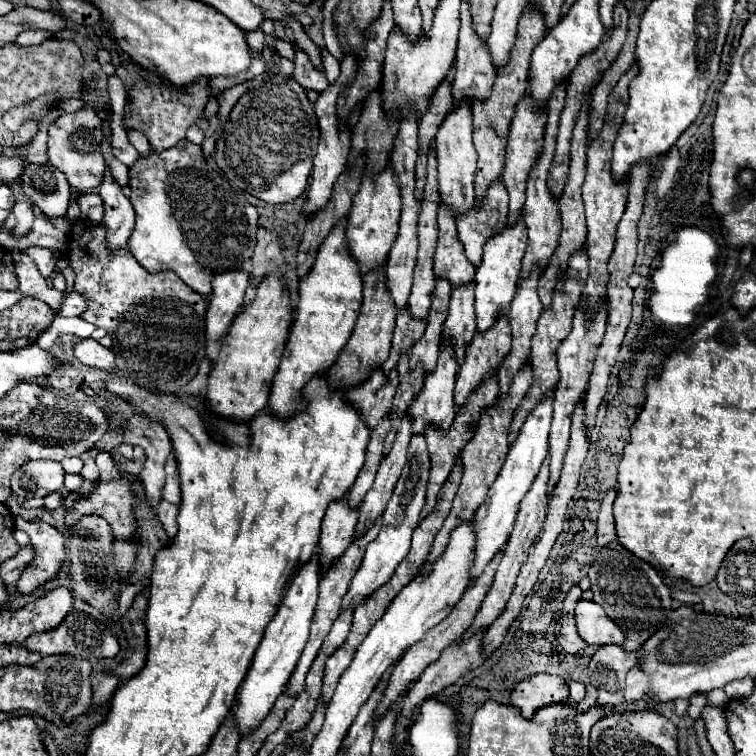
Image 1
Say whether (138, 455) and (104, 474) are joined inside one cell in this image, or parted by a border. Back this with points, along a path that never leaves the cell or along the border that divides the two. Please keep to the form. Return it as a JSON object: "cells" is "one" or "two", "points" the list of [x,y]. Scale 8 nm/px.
{"cells":"two","points":[[110,452],[112,454],[112,457],[114,458],[114,461],[117,461],[120,464],[121,470],[125,471],[127,473],[127,476]]}

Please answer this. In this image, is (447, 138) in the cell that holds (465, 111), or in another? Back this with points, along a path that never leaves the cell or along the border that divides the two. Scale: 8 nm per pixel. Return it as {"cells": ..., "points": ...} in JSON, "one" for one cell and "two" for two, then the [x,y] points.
{"cells":"one","points":[[450,123]]}

